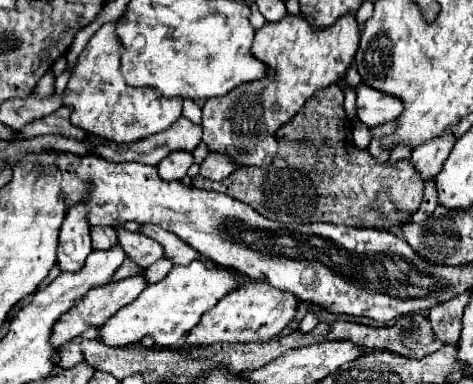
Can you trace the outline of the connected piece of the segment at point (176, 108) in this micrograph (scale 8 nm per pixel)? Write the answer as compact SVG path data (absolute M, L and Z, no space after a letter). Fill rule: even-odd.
M105 23L77 57L63 93L63 105L73 109L71 123L79 129L113 143L135 143L169 129L181 117L183 99L173 97L171 101L163 99L157 89L133 89L125 85L119 73L121 45L115 35L115 25L117 23Z

